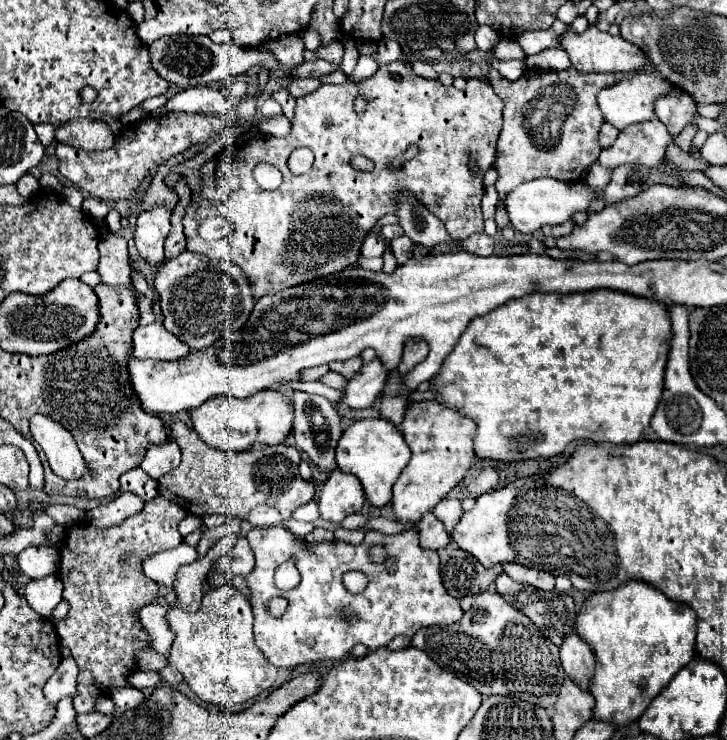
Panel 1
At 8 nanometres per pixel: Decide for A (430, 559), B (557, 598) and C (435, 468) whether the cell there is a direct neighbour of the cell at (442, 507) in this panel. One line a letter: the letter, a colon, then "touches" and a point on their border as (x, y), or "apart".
A: apart
B: apart
C: touches (437, 503)

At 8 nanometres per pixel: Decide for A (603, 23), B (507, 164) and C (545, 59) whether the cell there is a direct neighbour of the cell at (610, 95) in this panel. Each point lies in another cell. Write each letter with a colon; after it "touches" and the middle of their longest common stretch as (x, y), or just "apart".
A: apart
B: touches (597, 102)
C: apart

